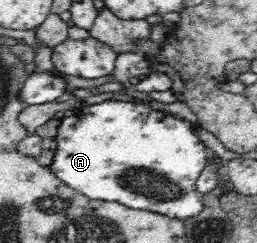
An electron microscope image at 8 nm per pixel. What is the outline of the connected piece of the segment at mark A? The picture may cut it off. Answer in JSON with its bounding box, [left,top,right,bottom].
[48,98,208,221]

